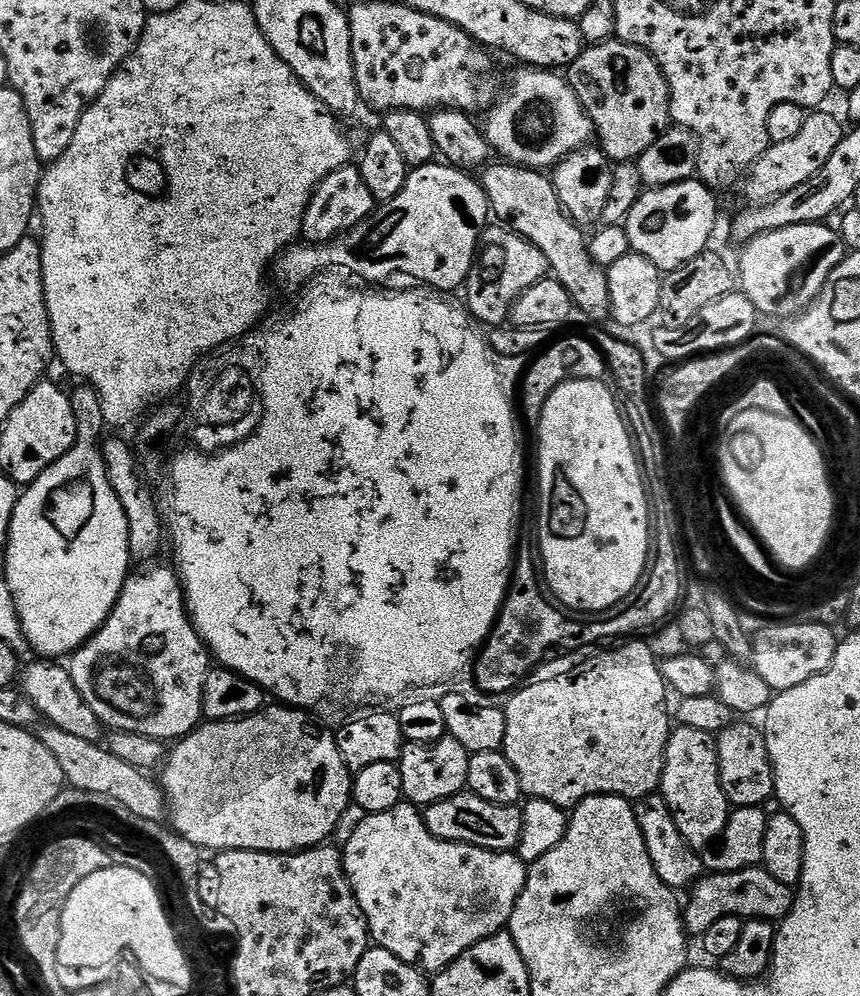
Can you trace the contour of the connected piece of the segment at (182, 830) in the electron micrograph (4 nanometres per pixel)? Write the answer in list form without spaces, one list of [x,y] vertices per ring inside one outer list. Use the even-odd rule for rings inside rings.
[[[271,706],[254,713],[253,716],[241,716],[238,720],[218,720],[201,723],[190,735],[183,737],[175,745],[176,748],[167,753],[162,765],[164,780],[162,787],[166,801],[166,812],[172,821],[171,827],[182,838],[194,842],[202,850],[213,848],[213,853],[221,852],[302,852],[306,848],[319,848],[332,836],[332,831],[340,824],[348,804],[353,803],[353,773],[348,771],[346,762],[342,762],[342,754],[336,745],[335,735],[328,728],[321,726],[309,713],[291,706]]]

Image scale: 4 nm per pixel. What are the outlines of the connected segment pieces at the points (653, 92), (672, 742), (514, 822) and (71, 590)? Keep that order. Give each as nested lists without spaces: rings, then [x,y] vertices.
[[[618,39],[604,40],[600,44],[588,44],[584,51],[581,52],[579,58],[575,60],[566,70],[566,79],[568,85],[574,90],[574,94],[578,98],[578,102],[583,106],[584,112],[588,115],[592,123],[592,130],[595,139],[598,141],[598,147],[609,160],[616,164],[627,164],[629,162],[639,161],[642,154],[646,154],[646,150],[650,150],[650,146],[654,146],[654,142],[658,142],[658,138],[667,132],[670,127],[670,90],[666,78],[662,74],[662,70],[658,66],[655,58],[646,50],[642,50],[638,46],[630,46],[626,42]]]
[[[677,727],[668,738],[658,792],[670,806],[674,823],[691,848],[703,850],[714,843],[730,815],[730,805],[718,774],[716,736],[705,734],[703,730]]]
[[[465,790],[459,796],[451,796],[423,809],[424,821],[440,840],[453,840],[455,844],[469,844],[491,852],[511,852],[522,838],[522,814],[515,804],[486,802]]]
[[[91,386],[79,387],[74,390],[71,389],[70,392],[72,409],[74,410],[74,418],[76,419],[76,445],[66,454],[62,454],[62,458],[58,458],[58,462],[54,462],[54,466],[50,466],[42,474],[38,474],[35,482],[27,485],[19,493],[16,505],[14,506],[14,514],[10,518],[8,546],[2,552],[2,556],[4,556],[4,576],[2,576],[2,580],[3,583],[7,584],[10,594],[14,598],[14,606],[18,610],[18,618],[24,631],[24,639],[27,647],[32,647],[36,651],[35,655],[37,657],[54,661],[71,657],[73,652],[77,652],[108,621],[110,614],[114,610],[114,606],[118,602],[118,598],[122,594],[124,583],[126,583],[130,575],[128,564],[131,565],[133,563],[133,558],[130,554],[130,530],[128,529],[126,510],[122,510],[122,502],[118,502],[118,494],[114,494],[114,490],[110,486],[110,478],[106,474],[106,466],[104,465],[104,453],[101,444],[102,437],[105,435],[103,432],[106,431],[106,425],[104,423],[100,399]]]

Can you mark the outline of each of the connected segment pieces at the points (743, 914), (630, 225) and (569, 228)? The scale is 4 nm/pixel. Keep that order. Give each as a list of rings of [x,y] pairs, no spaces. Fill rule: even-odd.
[[[757,866],[746,870],[738,870],[737,872],[717,872],[705,875],[696,881],[690,895],[692,897],[689,898],[688,904],[686,900],[682,908],[684,926],[693,937],[699,938],[704,935],[706,930],[710,930],[713,922],[718,922],[718,918],[723,916],[738,916],[745,921],[770,920],[779,922],[791,910],[794,892],[789,885],[778,882],[778,878],[774,878],[774,874],[770,874],[763,866]]]
[[[699,178],[683,180],[670,186],[647,189],[634,202],[623,227],[630,238],[633,252],[650,258],[661,273],[672,272],[678,266],[709,251],[712,231],[716,228],[716,196]]]
[[[507,162],[496,163],[489,163],[479,177],[491,215],[500,219],[497,221],[507,222],[512,231],[538,246],[542,254],[546,254],[551,275],[562,282],[562,286],[566,286],[573,305],[579,311],[581,308],[592,320],[607,321],[610,316],[608,273],[589,255],[585,233],[580,225],[569,218],[558,202],[558,194],[551,179],[535,168],[522,168],[519,164]]]

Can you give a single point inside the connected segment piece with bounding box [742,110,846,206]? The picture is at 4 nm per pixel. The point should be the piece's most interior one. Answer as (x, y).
(784, 166)

